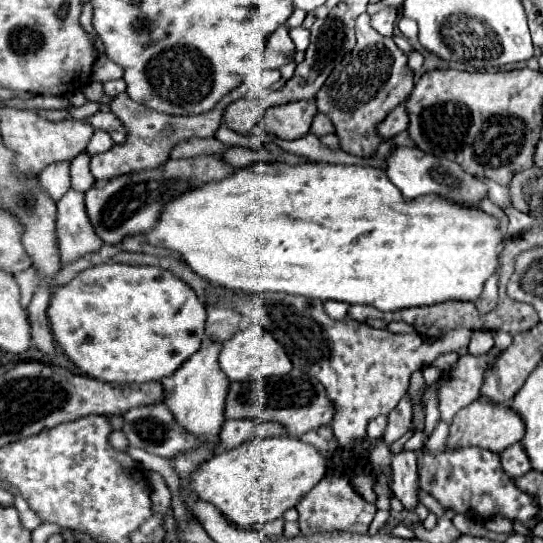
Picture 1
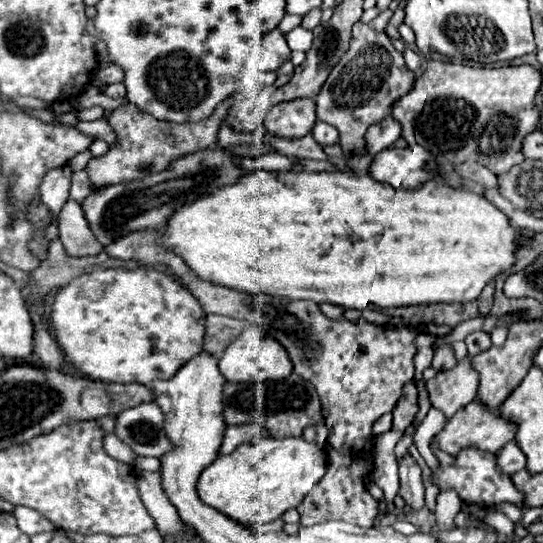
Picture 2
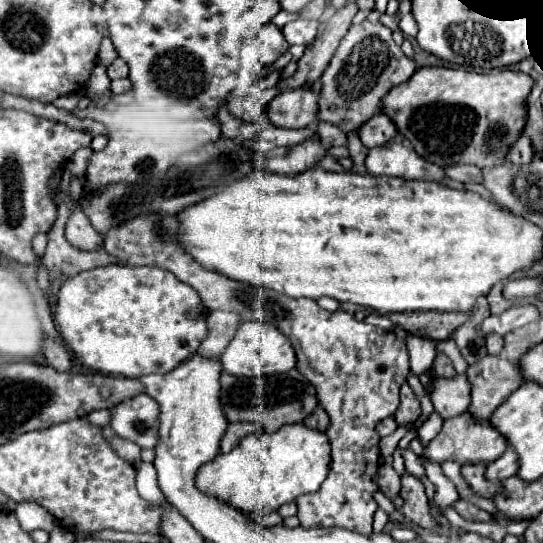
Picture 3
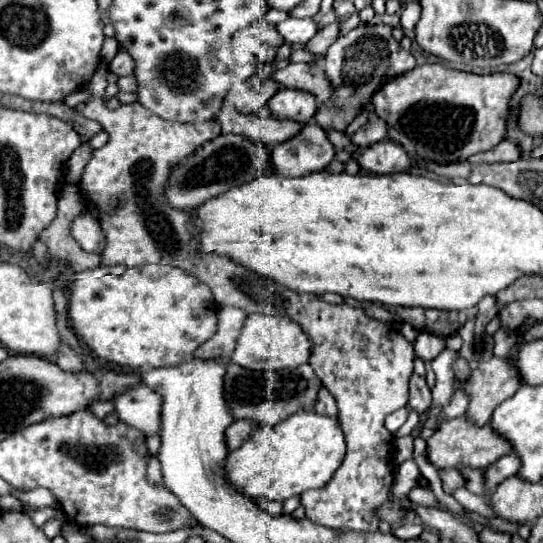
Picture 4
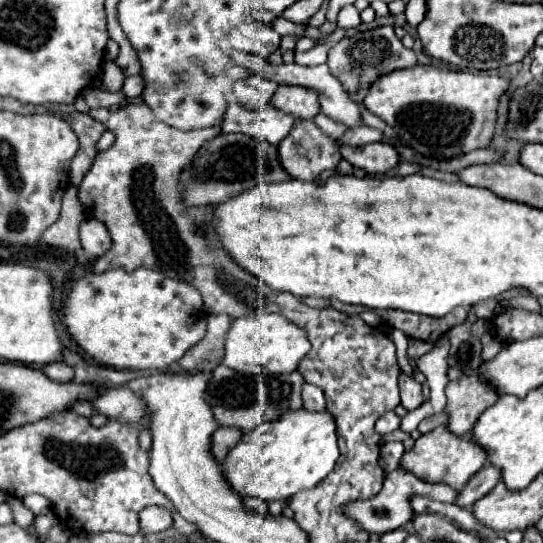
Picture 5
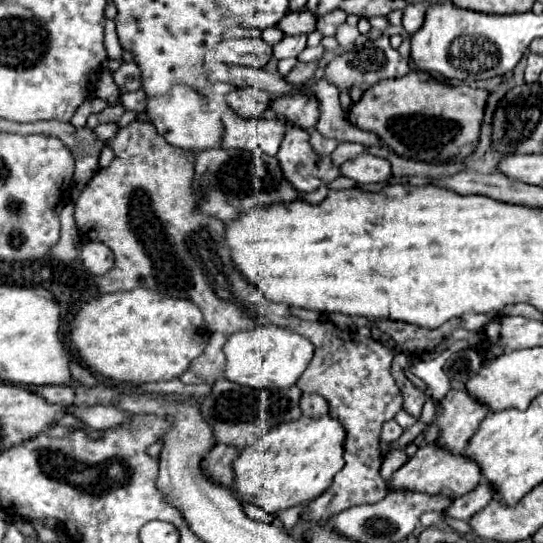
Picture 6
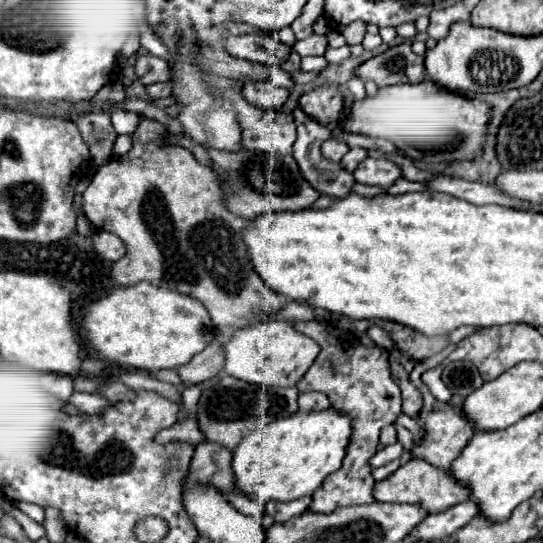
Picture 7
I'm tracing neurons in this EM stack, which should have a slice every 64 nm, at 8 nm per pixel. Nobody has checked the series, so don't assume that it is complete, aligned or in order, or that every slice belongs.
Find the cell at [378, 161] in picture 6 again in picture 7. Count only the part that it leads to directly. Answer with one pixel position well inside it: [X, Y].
[381, 173]

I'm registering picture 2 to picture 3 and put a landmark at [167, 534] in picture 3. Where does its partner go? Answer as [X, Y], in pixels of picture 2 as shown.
[166, 539]

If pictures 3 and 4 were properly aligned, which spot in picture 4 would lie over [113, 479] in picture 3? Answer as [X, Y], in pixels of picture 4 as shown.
[122, 474]

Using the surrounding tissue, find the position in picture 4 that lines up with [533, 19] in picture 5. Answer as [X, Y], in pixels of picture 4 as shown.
[532, 18]

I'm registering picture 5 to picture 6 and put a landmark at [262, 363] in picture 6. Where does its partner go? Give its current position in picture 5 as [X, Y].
[261, 349]

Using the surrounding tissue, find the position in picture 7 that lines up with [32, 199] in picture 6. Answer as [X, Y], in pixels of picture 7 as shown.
[44, 184]

